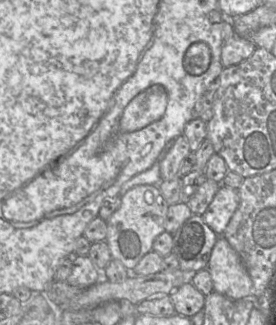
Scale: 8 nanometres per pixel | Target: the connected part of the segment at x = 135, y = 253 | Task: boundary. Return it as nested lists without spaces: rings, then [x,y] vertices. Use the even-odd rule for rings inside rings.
[[[137,185],[121,196],[119,208],[106,221],[105,241],[112,259],[119,260],[132,272],[142,257],[152,251],[156,237],[165,231],[164,222],[168,207],[158,185]]]

